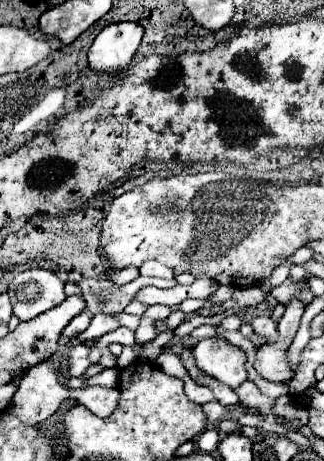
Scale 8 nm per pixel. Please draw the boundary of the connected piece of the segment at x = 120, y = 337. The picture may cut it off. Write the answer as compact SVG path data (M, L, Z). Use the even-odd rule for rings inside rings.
M119 327L107 335L103 335L97 343L97 347L103 351L105 357L109 357L109 351L107 351L107 345L109 343L121 343L121 345L129 345L129 347L139 347L135 345L135 337L133 337L133 331L129 331L127 327Z

